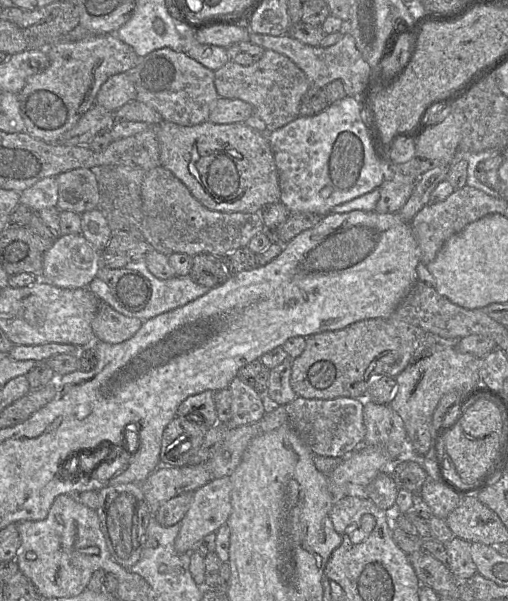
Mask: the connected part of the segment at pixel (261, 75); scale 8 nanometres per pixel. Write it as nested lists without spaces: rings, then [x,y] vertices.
[[[265,50],[261,59],[247,66],[229,60],[214,74],[219,97],[250,104],[254,114],[266,123],[268,131],[279,129],[299,116],[301,99],[310,87],[306,75],[293,61],[272,50]]]

